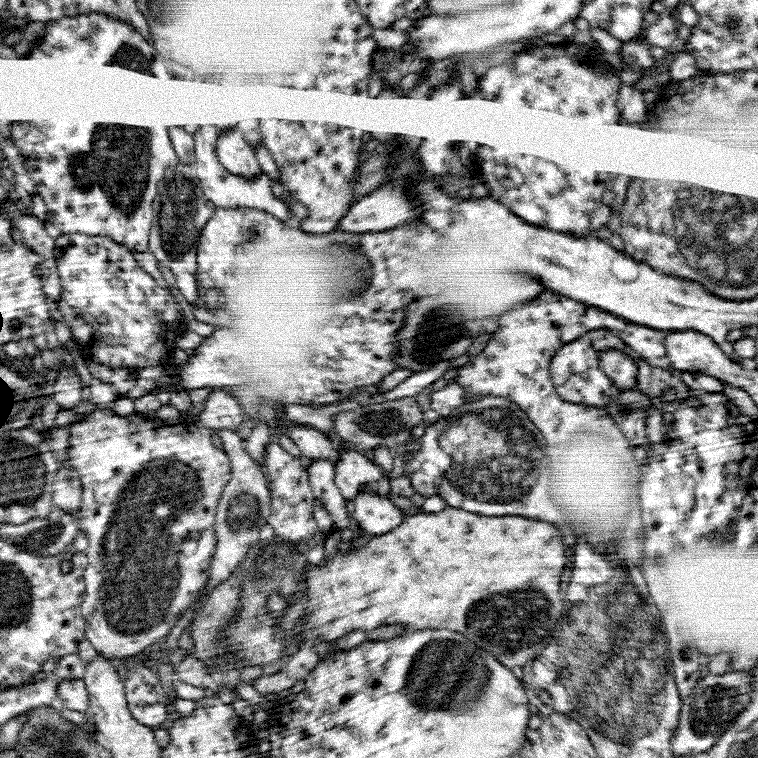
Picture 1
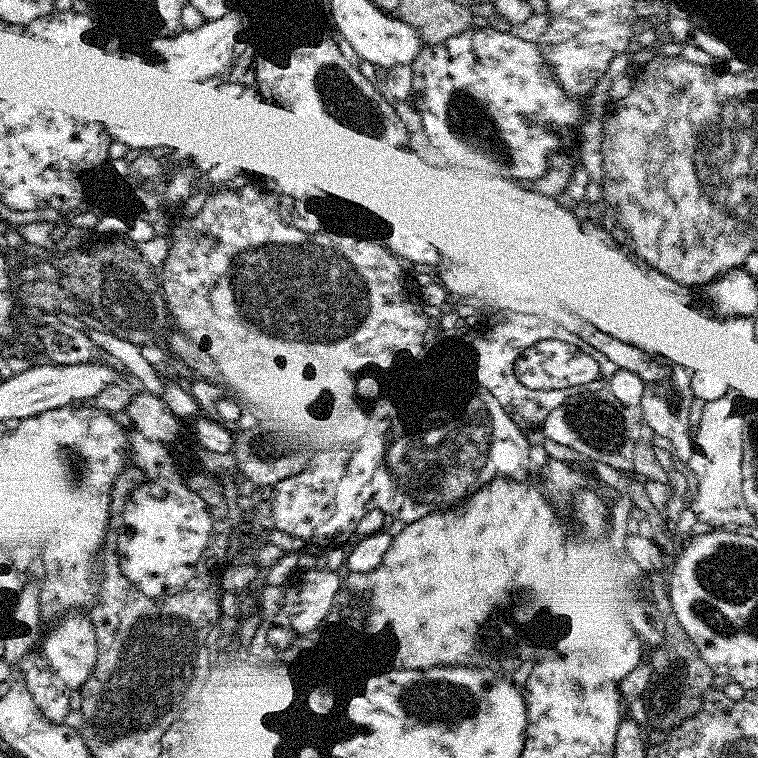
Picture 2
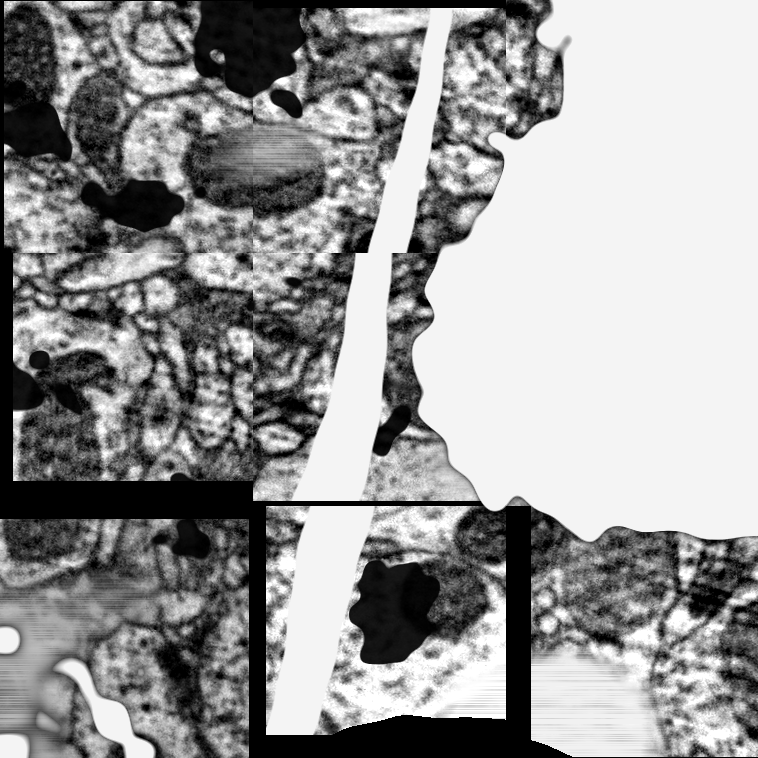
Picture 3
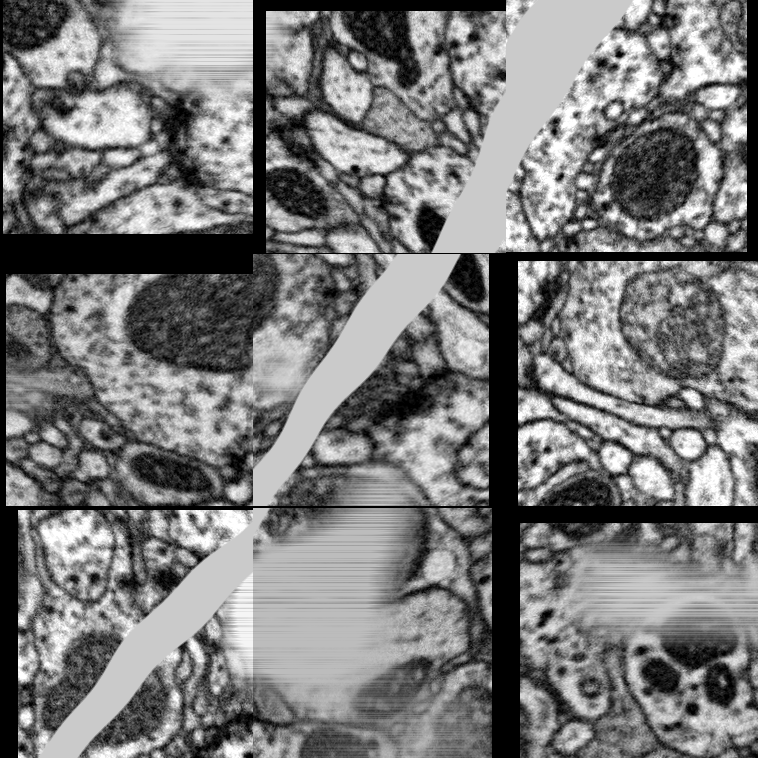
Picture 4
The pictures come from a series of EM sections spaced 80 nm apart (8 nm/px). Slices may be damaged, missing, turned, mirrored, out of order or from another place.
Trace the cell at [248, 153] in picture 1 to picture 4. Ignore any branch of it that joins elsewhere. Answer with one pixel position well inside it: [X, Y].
[118, 118]

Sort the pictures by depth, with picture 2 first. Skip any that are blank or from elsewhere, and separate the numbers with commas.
2, 4, 3, 1

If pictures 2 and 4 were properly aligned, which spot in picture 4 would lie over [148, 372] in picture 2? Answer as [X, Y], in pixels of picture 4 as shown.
[36, 416]

